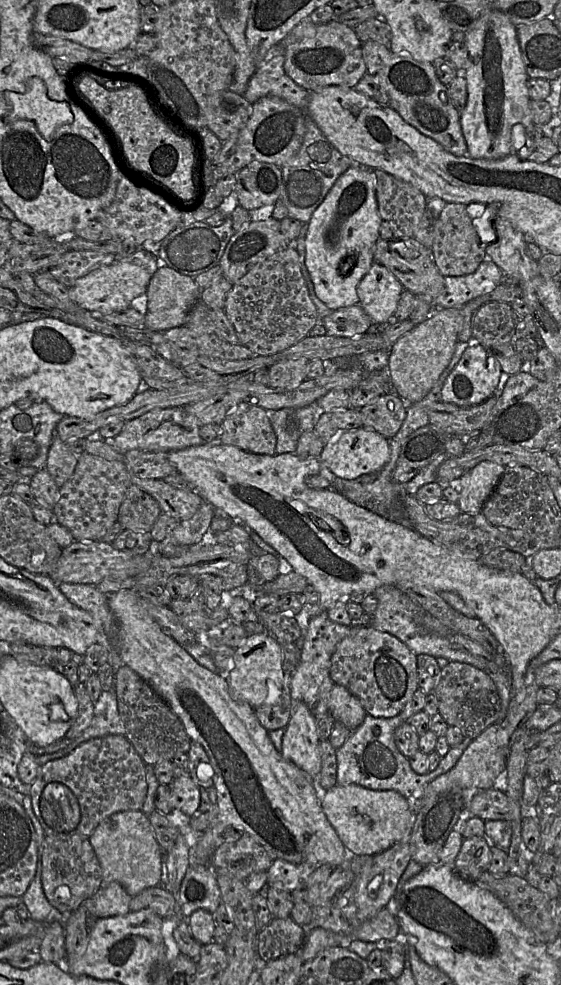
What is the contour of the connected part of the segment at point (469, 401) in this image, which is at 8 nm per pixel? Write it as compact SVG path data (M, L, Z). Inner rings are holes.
M471 340L468 341L468 344L469 346L447 377L440 392L441 401L455 404L459 407L480 405L493 395L499 399L508 379L508 375L503 373L500 363L491 354L489 348L474 344Z

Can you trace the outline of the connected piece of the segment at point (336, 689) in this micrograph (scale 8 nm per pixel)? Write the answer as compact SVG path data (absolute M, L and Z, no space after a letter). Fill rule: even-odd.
M334 684L328 699L328 712L351 732L358 728L366 716L361 702L345 687Z

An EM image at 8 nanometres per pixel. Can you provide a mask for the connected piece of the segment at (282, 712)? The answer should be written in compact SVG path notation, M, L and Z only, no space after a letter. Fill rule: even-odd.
M285 671L284 687L280 696L274 702L264 703L254 708L258 721L267 731L285 729L291 717L292 699L288 678L289 675Z

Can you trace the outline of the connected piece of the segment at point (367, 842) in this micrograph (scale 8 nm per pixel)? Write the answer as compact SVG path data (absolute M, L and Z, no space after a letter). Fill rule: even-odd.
M336 784L329 790L323 791L320 801L328 821L342 844L353 856L375 856L398 842L406 841L416 819L412 801L393 790L379 791L357 784L345 786Z

